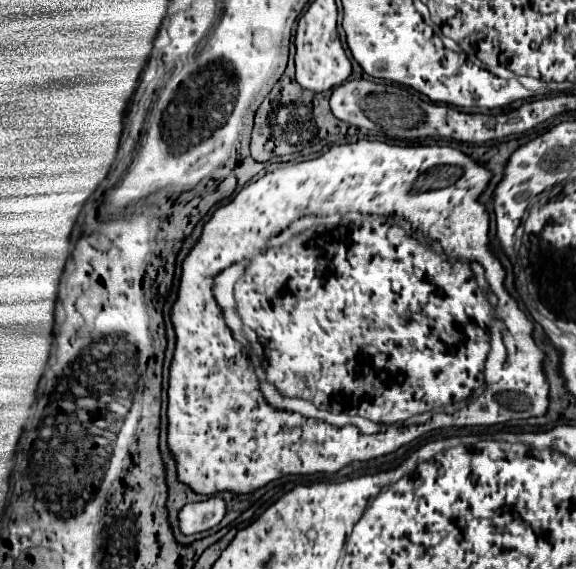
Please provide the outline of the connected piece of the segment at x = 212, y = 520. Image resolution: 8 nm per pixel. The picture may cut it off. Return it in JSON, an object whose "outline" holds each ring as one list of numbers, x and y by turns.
{"outline":[[218,495,206,497,196,503,188,503,180,509,180,529,186,535,200,533,216,527,226,515,226,501]]}

